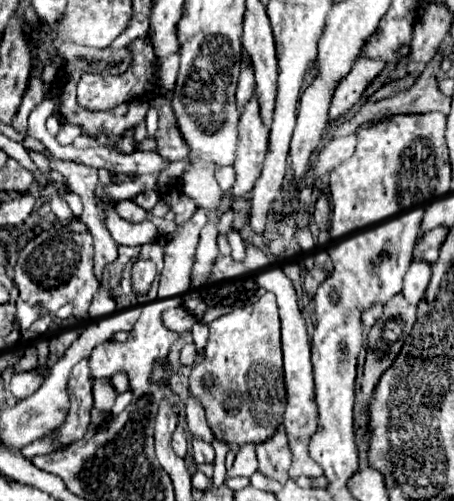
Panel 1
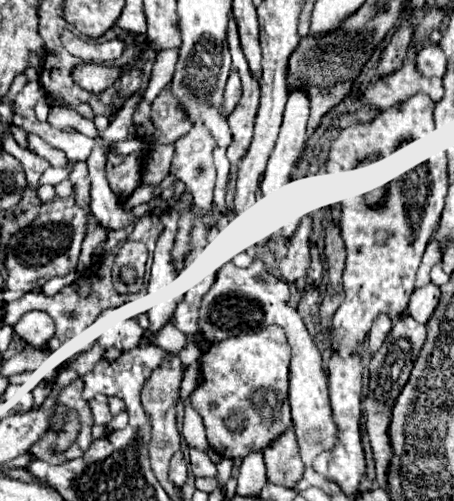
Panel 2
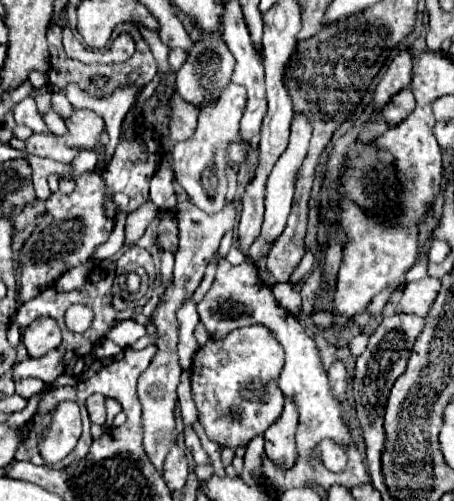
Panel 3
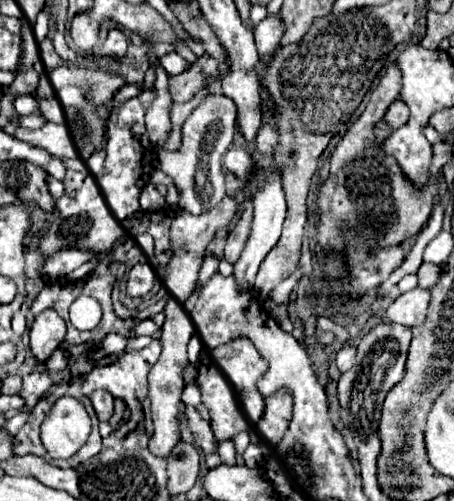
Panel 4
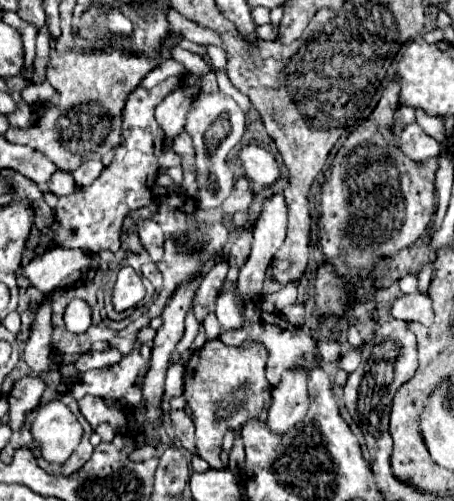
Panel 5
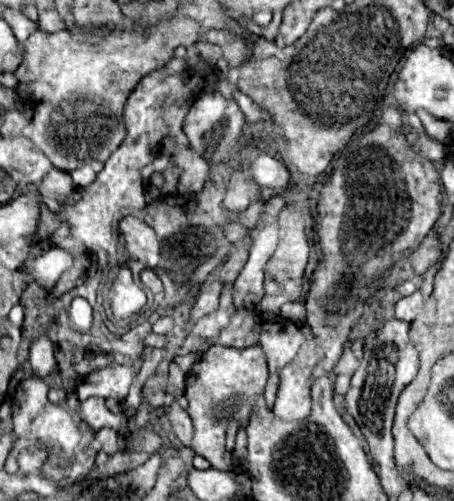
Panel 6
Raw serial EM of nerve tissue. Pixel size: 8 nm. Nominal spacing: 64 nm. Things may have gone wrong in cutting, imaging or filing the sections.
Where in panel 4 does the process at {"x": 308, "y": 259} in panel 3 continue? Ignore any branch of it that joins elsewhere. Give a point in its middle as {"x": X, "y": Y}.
{"x": 281, "y": 295}

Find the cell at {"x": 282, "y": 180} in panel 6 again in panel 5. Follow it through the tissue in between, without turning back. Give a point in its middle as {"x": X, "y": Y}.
{"x": 262, "y": 168}

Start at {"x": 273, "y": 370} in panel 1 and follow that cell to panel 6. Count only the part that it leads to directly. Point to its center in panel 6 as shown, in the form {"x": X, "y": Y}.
{"x": 223, "y": 385}

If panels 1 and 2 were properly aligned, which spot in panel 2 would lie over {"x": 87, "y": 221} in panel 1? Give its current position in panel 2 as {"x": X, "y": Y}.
{"x": 77, "y": 207}

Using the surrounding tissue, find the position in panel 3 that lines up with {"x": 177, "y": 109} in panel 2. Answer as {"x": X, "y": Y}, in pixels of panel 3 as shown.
{"x": 181, "y": 115}

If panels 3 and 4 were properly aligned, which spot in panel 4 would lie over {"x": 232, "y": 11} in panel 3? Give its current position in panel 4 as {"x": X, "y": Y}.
{"x": 224, "y": 16}

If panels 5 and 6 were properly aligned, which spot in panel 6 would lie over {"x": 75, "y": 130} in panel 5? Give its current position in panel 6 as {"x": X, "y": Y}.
{"x": 71, "y": 128}

